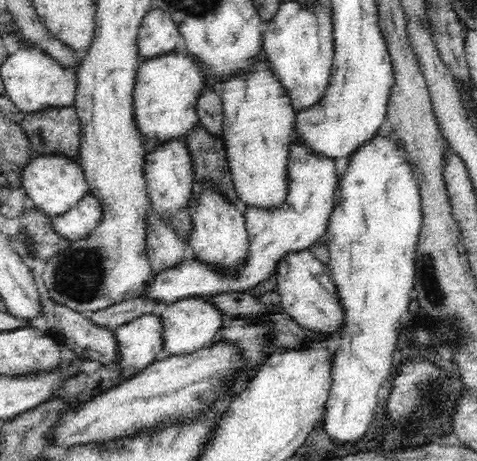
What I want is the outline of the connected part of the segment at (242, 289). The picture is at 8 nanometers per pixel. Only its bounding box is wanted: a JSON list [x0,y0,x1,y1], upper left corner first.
[89,140,340,354]

